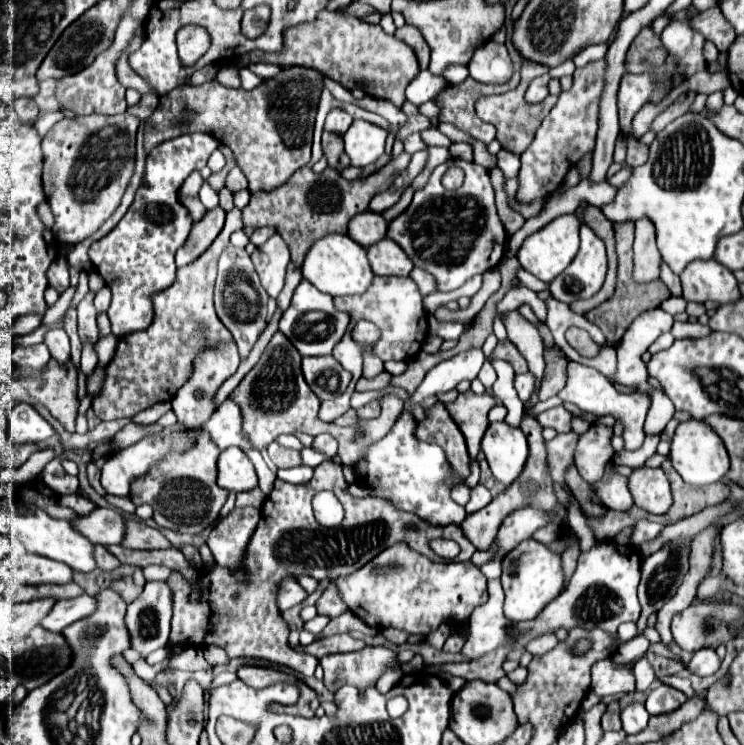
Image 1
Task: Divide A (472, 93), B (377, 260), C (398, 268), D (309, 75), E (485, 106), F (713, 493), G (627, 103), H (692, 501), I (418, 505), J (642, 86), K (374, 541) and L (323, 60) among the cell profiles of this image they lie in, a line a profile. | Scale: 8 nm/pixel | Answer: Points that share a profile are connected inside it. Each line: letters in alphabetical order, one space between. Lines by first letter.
A
B C
D
E
F H
G J
I
K
L

